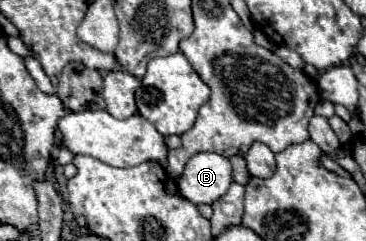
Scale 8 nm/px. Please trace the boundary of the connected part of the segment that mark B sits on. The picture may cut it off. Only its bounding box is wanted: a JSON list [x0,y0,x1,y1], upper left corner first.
[177,153,233,203]

